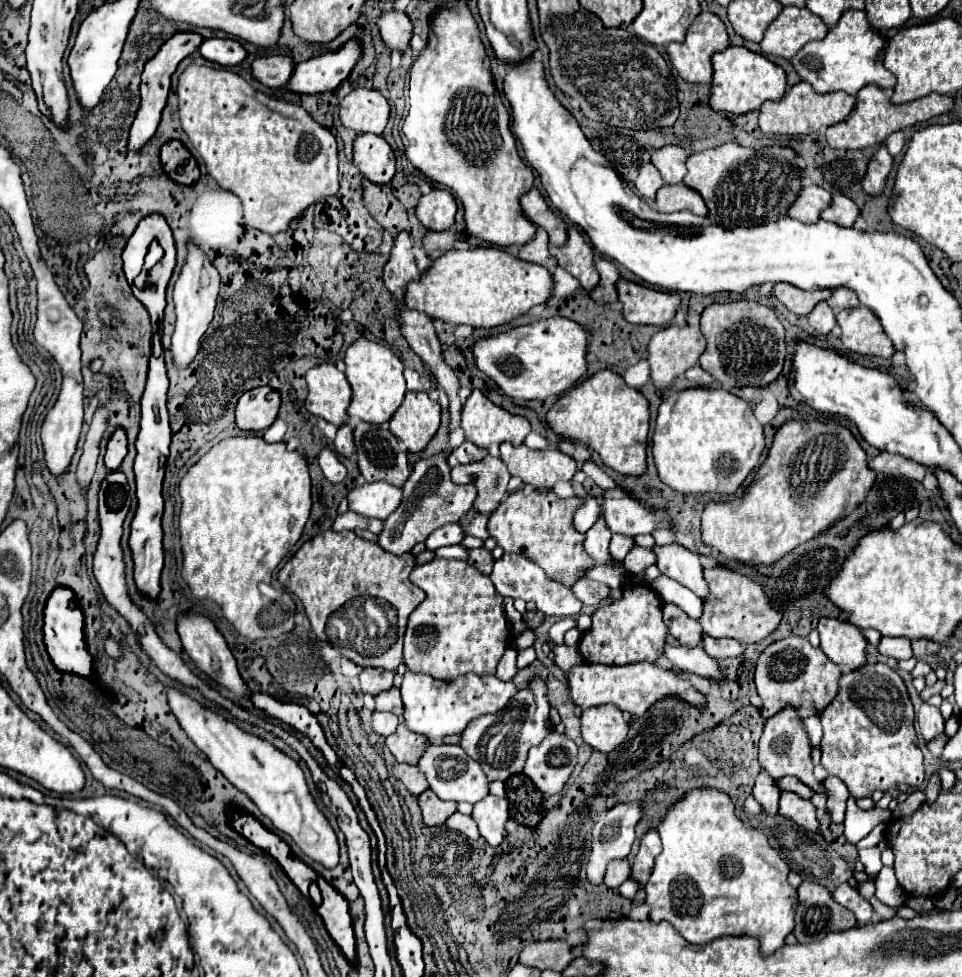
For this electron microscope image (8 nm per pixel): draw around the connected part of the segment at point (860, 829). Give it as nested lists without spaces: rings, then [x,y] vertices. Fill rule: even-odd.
[[[850,795],[846,809],[846,821],[844,821],[844,837],[848,843],[856,845],[860,839],[864,839],[878,823],[884,819],[890,819],[890,811],[882,811],[880,807],[874,807],[870,811],[864,811],[856,805],[856,800]]]

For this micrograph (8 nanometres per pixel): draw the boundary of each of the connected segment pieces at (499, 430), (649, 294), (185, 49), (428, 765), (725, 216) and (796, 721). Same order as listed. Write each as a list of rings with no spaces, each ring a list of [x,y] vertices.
[[[474,389],[462,407],[462,429],[466,439],[474,445],[486,449],[490,443],[512,443],[520,445],[530,433],[530,423],[512,415],[506,409],[494,405],[480,389]]]
[[[620,279],[616,289],[620,303],[624,305],[624,319],[636,325],[668,325],[680,305],[678,293],[656,291],[626,279]]]
[[[180,31],[180,33],[174,33],[162,47],[160,51],[146,63],[144,71],[142,71],[142,83],[140,83],[140,107],[136,111],[136,119],[130,127],[130,137],[128,137],[128,151],[140,151],[150,139],[152,135],[156,133],[156,127],[160,123],[160,113],[166,105],[166,97],[168,97],[168,91],[170,91],[170,77],[172,73],[176,71],[178,63],[188,57],[190,53],[194,53],[200,43],[204,41],[202,35],[198,33],[190,33],[190,31]]]
[[[428,741],[428,747],[424,749],[416,767],[420,767],[420,771],[426,775],[430,789],[444,801],[476,803],[484,799],[484,795],[488,795],[488,781],[480,765],[474,759],[470,759],[460,745],[436,745]]]
[[[724,143],[688,157],[684,183],[694,187],[708,205],[708,217],[726,227],[754,227],[778,221],[788,213],[802,189],[802,169],[794,165],[798,153],[790,147],[750,149],[738,143]]]
[[[784,707],[782,711],[778,711],[776,715],[772,715],[770,719],[766,719],[764,725],[764,733],[760,737],[760,753],[758,753],[758,761],[760,767],[774,779],[780,779],[784,775],[794,775],[800,781],[804,781],[806,785],[810,785],[816,793],[820,793],[820,781],[814,777],[812,769],[812,759],[810,759],[810,741],[808,735],[804,731],[802,719],[796,715],[796,711],[792,711],[792,707]]]

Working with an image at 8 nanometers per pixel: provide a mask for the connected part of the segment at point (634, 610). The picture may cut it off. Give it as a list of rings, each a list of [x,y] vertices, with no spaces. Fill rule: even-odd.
[[[628,581],[622,589],[622,597],[592,613],[590,633],[582,635],[578,651],[586,663],[602,665],[630,665],[630,663],[654,663],[664,647],[666,627],[662,621],[662,599],[646,583]]]

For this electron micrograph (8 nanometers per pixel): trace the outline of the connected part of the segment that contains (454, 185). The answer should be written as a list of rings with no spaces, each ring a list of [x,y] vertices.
[[[452,1],[432,15],[428,47],[410,69],[408,115],[404,117],[402,129],[408,139],[408,161],[428,179],[450,187],[460,197],[470,235],[500,247],[522,247],[534,239],[536,225],[526,219],[520,207],[520,197],[534,185],[534,173],[518,155],[516,139],[510,131],[510,115],[494,87],[490,59],[480,41],[476,21],[464,1]]]

